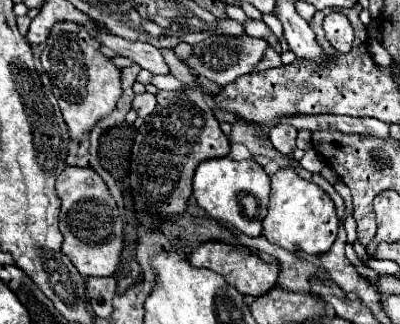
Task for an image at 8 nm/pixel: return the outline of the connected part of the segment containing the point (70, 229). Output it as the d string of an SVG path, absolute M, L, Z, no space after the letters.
M66 167L56 179L56 191L62 201L60 231L64 235L62 253L84 277L110 277L122 253L122 219L102 177L86 167Z

